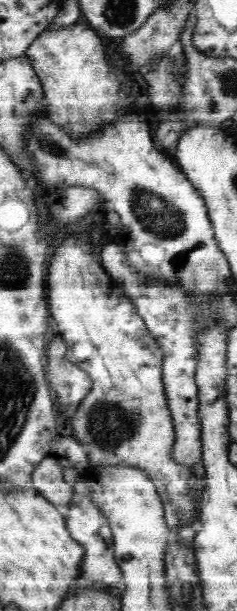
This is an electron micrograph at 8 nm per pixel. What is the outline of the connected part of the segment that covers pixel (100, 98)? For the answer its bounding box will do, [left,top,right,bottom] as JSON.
[25,20,132,141]

